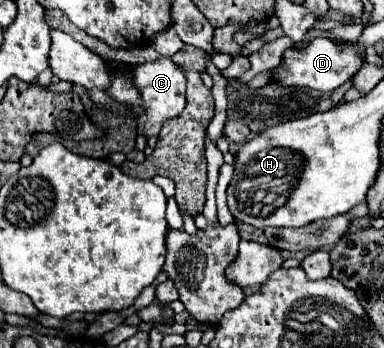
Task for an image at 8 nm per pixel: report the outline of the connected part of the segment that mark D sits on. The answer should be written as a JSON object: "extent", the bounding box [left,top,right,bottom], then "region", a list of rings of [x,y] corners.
{"extent":[271,38,363,92],"region":[[[313,38],[305,48],[287,48],[281,64],[271,70],[271,80],[281,86],[307,86],[321,92],[333,92],[345,84],[361,68],[361,64],[363,58],[353,46],[337,46],[329,38]]]}

